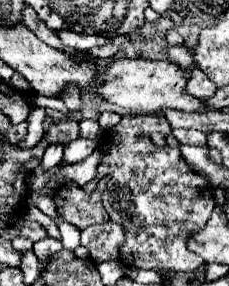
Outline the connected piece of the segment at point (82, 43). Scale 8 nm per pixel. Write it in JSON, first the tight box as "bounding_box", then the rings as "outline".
{"bounding_box":[56,31,104,53],"outline":[[[56,31],[56,37],[70,49],[76,49],[80,53],[90,51],[94,45],[104,45],[104,37],[102,35],[82,35],[82,33],[74,33],[74,31]]]}

